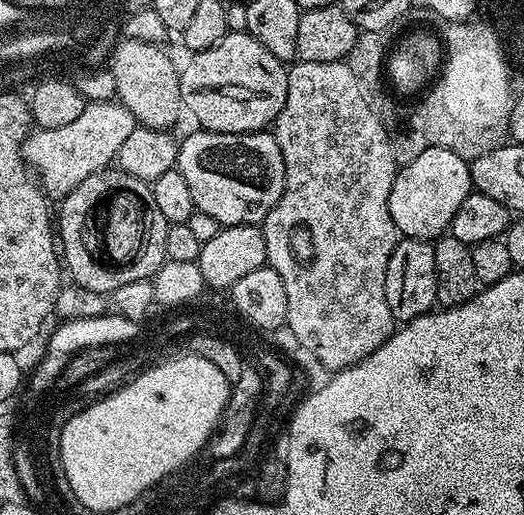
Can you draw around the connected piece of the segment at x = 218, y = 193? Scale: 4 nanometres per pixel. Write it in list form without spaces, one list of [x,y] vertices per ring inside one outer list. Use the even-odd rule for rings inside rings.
[[[194,130],[177,144],[177,167],[182,174],[196,209],[209,218],[217,218],[221,226],[229,224],[262,225],[269,210],[283,193],[283,159],[274,135],[261,132],[209,132]]]

